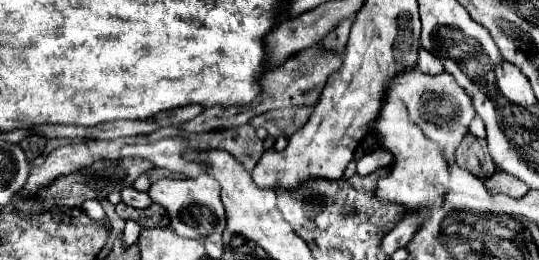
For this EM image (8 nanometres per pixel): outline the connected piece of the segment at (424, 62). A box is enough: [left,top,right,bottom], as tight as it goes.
[417,49,445,75]

